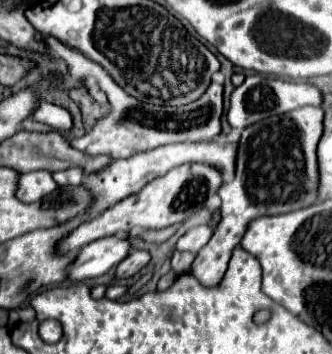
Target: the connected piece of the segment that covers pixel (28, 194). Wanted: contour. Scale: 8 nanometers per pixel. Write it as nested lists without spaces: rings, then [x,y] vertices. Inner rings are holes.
[[[30,171],[20,173],[16,197],[24,203],[34,203],[46,195],[50,195],[56,189],[56,181],[52,179],[50,171]]]

